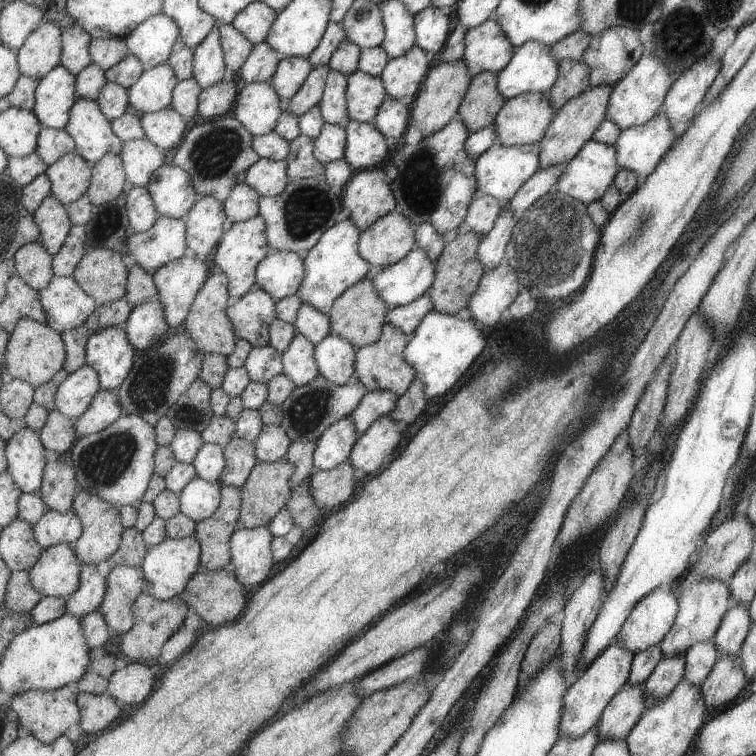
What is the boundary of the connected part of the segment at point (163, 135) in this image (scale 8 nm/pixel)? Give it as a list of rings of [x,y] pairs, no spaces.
[[[172,106],[141,116],[147,139],[164,151],[180,146],[186,136],[187,120]]]

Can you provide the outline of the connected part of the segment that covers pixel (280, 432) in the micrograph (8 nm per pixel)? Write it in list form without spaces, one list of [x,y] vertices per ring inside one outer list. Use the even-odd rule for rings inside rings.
[[[263,425],[263,432],[255,439],[257,458],[261,462],[286,460],[287,453],[293,444],[282,425]]]

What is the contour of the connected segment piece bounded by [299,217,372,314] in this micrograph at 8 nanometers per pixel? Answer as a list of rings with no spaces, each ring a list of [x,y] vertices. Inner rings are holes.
[[[349,217],[329,228],[317,246],[307,252],[304,256],[307,276],[299,291],[305,302],[313,304],[317,310],[325,314],[330,314],[335,301],[346,290],[365,280],[372,264],[361,256],[359,250],[361,233],[361,228]]]

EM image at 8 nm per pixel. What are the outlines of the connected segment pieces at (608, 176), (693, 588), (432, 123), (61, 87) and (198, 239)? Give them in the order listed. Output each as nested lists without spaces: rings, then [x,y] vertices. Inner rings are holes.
[[[594,139],[587,142],[585,148],[569,163],[563,176],[559,178],[559,184],[555,190],[569,194],[571,198],[577,198],[579,202],[586,205],[595,201],[600,201],[611,186],[615,184],[617,174],[620,173],[621,166],[617,162],[617,148],[615,145],[603,144]]]
[[[686,580],[680,581],[684,591],[678,598],[680,602],[679,616],[669,634],[660,642],[665,657],[675,658],[675,656],[685,656],[690,648],[700,642],[711,642],[719,632],[725,614],[737,604],[729,585],[723,580],[699,580],[688,583]]]
[[[465,58],[457,62],[436,61],[435,65],[428,72],[428,76],[421,85],[421,90],[415,100],[409,101],[411,105],[412,124],[418,127],[422,138],[435,134],[437,130],[445,128],[452,122],[462,120],[460,108],[463,98],[469,92],[469,86],[473,82],[473,76],[465,64]]]
[[[59,65],[39,81],[34,112],[41,124],[54,129],[65,129],[77,102],[77,75]]]
[[[215,196],[201,197],[186,217],[188,247],[201,258],[209,256],[225,234],[227,212]]]

